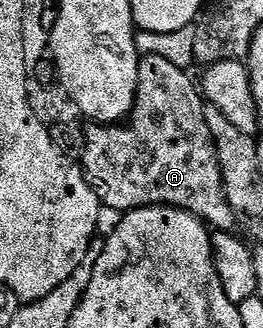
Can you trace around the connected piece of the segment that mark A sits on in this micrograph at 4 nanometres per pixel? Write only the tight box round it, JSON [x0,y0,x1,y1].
[79,55,239,231]

